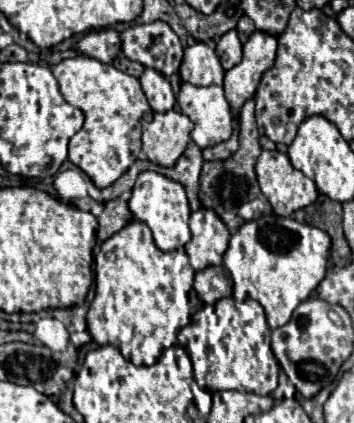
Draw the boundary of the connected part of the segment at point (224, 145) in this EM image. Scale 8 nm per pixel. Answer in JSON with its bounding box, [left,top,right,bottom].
[203,134,237,160]

